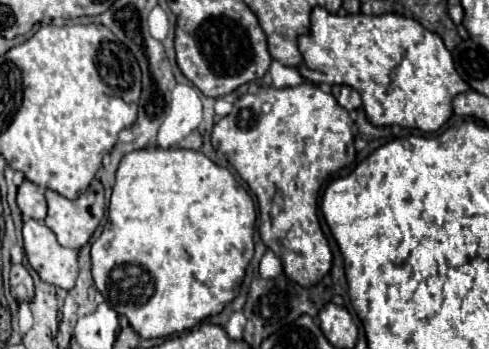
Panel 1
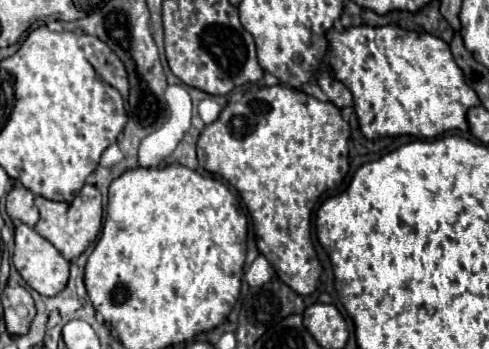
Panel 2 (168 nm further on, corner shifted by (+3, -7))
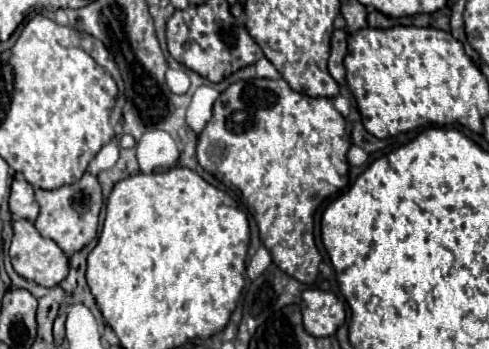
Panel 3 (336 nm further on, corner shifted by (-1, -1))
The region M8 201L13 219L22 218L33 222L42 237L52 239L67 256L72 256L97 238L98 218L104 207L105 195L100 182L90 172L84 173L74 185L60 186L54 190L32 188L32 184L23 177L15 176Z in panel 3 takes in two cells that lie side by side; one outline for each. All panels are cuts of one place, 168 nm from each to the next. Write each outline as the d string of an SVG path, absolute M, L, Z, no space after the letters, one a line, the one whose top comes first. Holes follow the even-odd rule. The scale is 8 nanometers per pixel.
M86 172L74 185L60 186L54 190L35 188L35 196L40 209L37 219L33 221L34 227L42 237L55 241L67 256L81 251L97 238L98 218L104 207L105 195L96 176Z
M23 177L13 178L8 201L13 219L22 218L31 222L37 219L40 207L36 201L35 188Z

